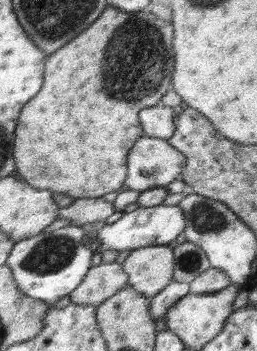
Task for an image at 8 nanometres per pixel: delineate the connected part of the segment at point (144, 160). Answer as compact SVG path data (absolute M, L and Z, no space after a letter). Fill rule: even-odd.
M143 135L131 150L131 178L126 188L143 192L167 187L186 168L186 155L167 139Z

